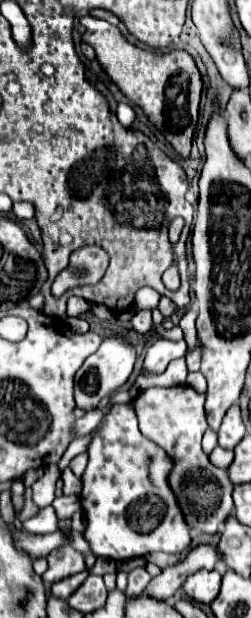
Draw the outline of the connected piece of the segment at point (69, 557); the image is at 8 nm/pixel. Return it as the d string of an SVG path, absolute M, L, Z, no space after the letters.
M61 547L61 549L51 551L47 555L47 561L49 561L49 567L43 573L45 583L57 583L57 581L85 569L83 555L79 551L75 551L73 547Z

